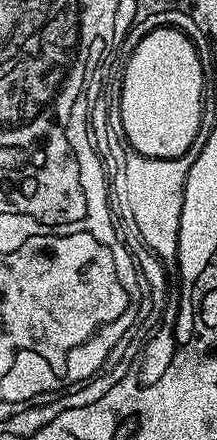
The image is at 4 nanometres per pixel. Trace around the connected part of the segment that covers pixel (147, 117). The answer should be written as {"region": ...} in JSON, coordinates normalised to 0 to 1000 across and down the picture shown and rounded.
{"region":[[[705,75],[631,111],[631,130],[594,148],[594,184],[576,184],[576,293],[594,293],[613,330],[668,348],[724,348],[724,357],[834,348],[908,293],[908,211],[926,211],[926,166],[908,166],[908,130],[889,130],[871,93],[816,75]]]}

